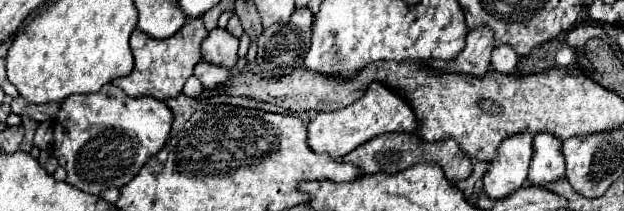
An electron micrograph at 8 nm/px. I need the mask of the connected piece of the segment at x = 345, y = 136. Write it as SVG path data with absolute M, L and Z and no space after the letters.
M373 81L369 89L365 91L365 95L357 99L355 103L339 111L331 111L331 113L321 111L307 125L309 147L317 153L329 153L335 159L347 155L349 151L357 149L359 145L367 143L369 139L377 135L391 133L391 131L415 131L415 129L417 129L417 121L415 121L415 113L409 101L399 91L387 87L385 83L377 83L377 81Z

